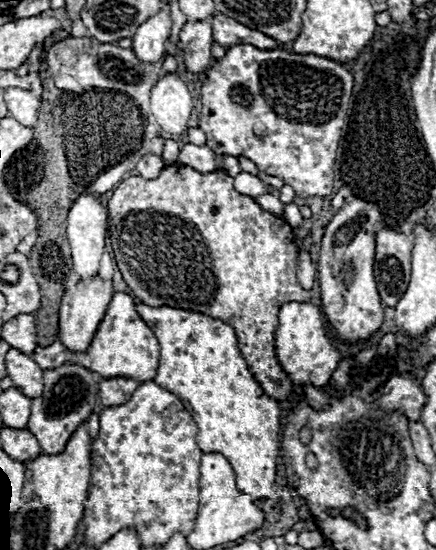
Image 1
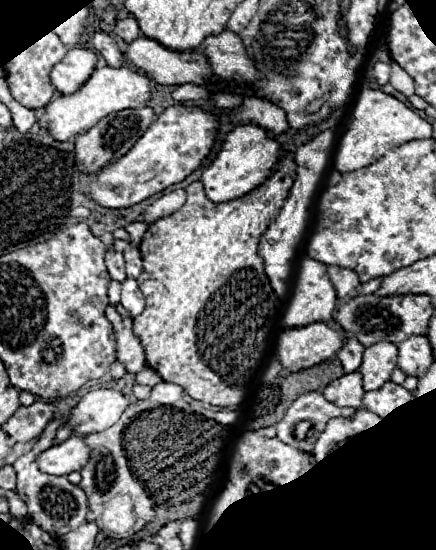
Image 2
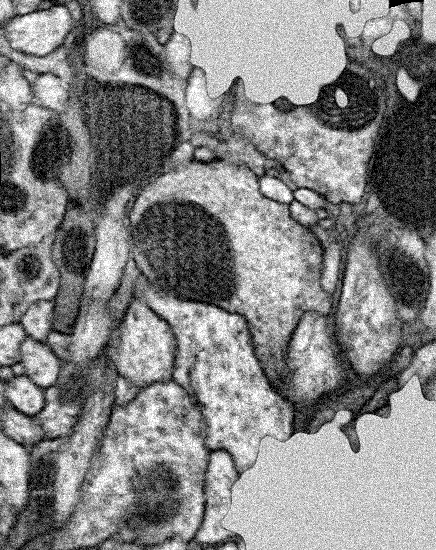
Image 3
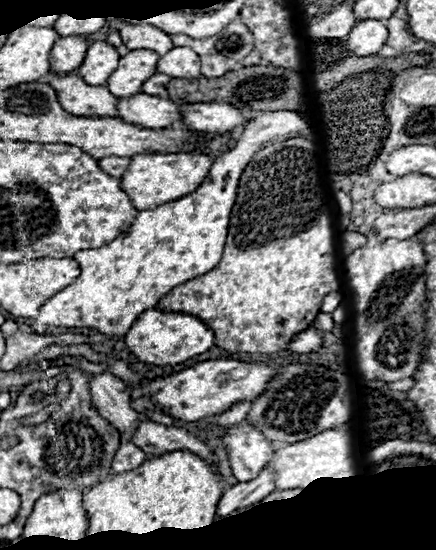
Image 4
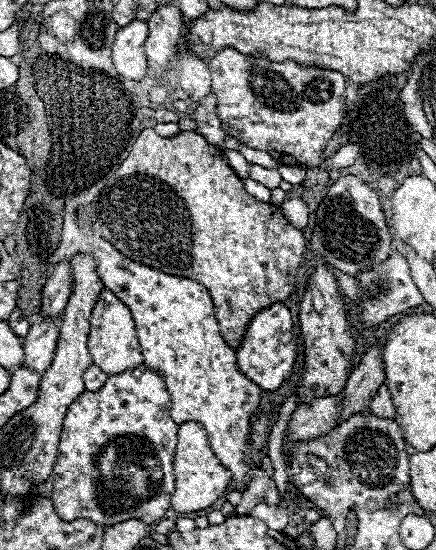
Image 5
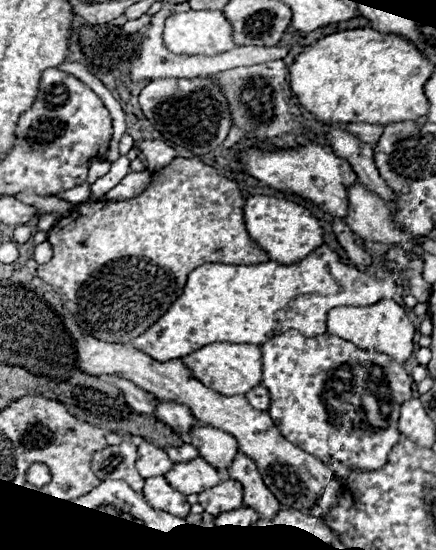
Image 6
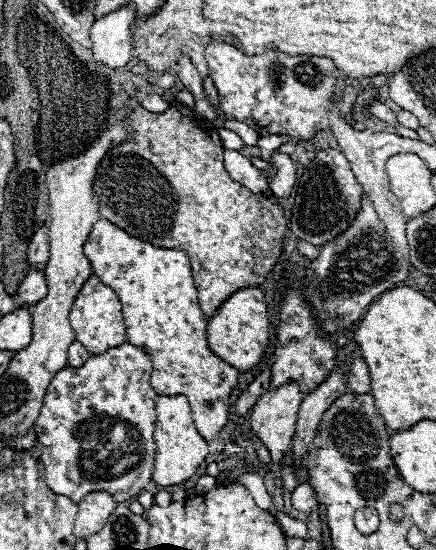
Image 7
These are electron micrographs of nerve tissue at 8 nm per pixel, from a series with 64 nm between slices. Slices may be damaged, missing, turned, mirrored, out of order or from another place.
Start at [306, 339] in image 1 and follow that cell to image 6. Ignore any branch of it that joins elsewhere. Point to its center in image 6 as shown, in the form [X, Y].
[281, 225]

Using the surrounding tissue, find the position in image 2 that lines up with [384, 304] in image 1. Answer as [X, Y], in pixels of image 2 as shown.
[149, 116]

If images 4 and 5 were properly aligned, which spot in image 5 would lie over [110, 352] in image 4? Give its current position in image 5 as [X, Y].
[279, 405]

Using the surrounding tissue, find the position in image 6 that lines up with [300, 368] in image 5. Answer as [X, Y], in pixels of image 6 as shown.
[311, 197]

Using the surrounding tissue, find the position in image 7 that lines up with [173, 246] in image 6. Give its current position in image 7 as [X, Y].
[198, 227]

